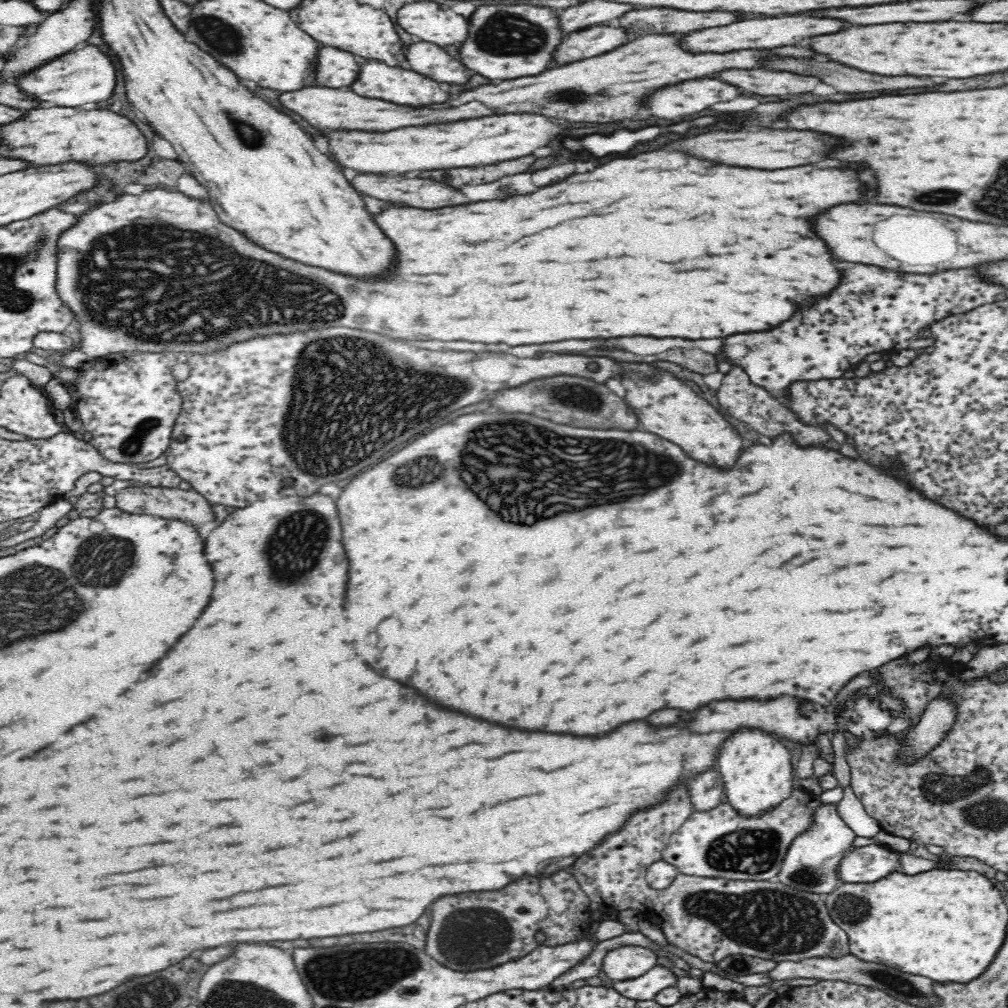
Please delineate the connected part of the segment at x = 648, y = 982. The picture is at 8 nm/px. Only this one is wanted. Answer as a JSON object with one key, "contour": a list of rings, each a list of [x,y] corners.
{"contour":[[[654,966],[648,974],[636,978],[636,980],[618,980],[614,982],[614,990],[620,996],[626,996],[628,1000],[654,1000],[654,996],[664,990],[676,986],[676,976],[664,968],[664,966]]]}

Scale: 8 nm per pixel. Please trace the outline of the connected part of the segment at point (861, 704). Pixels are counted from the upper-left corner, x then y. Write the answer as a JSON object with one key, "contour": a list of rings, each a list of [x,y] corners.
{"contour":[[[860,698],[854,702],[852,712],[858,714],[860,722],[852,724],[850,722],[850,712],[846,712],[846,726],[852,734],[866,734],[866,732],[874,732],[876,728],[888,728],[890,726],[890,716],[886,712],[882,712],[876,704],[868,702],[866,698]]]}

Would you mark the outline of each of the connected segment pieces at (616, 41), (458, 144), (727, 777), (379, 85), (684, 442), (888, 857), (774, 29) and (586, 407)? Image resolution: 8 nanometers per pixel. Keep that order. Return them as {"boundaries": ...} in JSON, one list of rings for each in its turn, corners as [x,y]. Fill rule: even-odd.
{"boundaries":[[[[594,26],[582,32],[568,34],[558,46],[556,52],[552,52],[552,66],[564,66],[568,62],[584,60],[590,56],[598,56],[604,52],[614,50],[624,42],[624,32],[620,28],[608,28],[608,26]]],[[[506,114],[462,120],[450,124],[430,124],[418,128],[398,128],[392,132],[360,132],[360,130],[328,130],[322,138],[334,160],[348,170],[370,174],[404,174],[412,170],[448,170],[456,166],[484,166],[514,160],[532,154],[536,148],[552,140],[560,128],[544,116]]],[[[738,728],[736,732],[730,732],[728,740],[718,748],[716,762],[724,778],[726,800],[742,816],[760,816],[762,812],[776,808],[782,800],[790,798],[796,788],[796,768],[792,766],[790,750],[778,736],[760,728]]],[[[364,60],[360,64],[360,72],[358,72],[356,80],[350,84],[350,90],[356,92],[358,96],[380,98],[380,100],[398,102],[398,104],[410,104],[410,106],[430,104],[430,102],[444,102],[448,98],[448,94],[442,92],[434,80],[424,78],[424,76],[412,72],[412,70],[402,70],[398,66],[394,66],[394,68],[386,66],[386,64],[376,62],[376,60]]],[[[632,372],[622,380],[628,390],[626,402],[634,408],[644,428],[678,444],[680,448],[684,448],[684,454],[692,456],[692,460],[696,462],[716,464],[716,468],[732,470],[744,450],[742,436],[738,434],[738,430],[728,420],[724,420],[714,406],[700,398],[702,394],[694,394],[688,386],[680,384],[670,374],[658,374],[658,378],[652,378],[642,376],[640,372]]],[[[880,844],[852,848],[836,868],[836,876],[842,884],[872,884],[890,872],[900,872],[898,852]]],[[[782,16],[782,18],[754,18],[754,20],[740,20],[718,28],[706,28],[700,32],[680,36],[680,48],[684,52],[732,52],[732,50],[772,50],[780,46],[792,46],[804,38],[836,32],[842,28],[842,22],[834,22],[830,18],[806,18],[806,16]]],[[[556,376],[556,378],[546,378],[546,380],[534,380],[530,384],[518,386],[518,388],[510,388],[504,392],[496,392],[494,396],[494,406],[506,410],[506,412],[526,412],[526,414],[534,414],[558,424],[570,424],[570,426],[578,426],[578,428],[620,428],[620,430],[640,430],[640,422],[636,418],[636,414],[632,412],[632,408],[628,408],[628,404],[618,398],[616,394],[610,392],[608,386],[596,384],[592,380],[582,380],[582,378],[570,378],[570,376]]]]}

